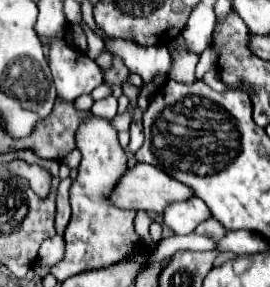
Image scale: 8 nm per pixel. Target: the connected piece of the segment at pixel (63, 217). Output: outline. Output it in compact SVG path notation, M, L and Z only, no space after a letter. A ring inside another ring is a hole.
M64 179L58 187L58 203L56 203L56 231L62 237L68 223L70 223L70 201L68 201L68 189L72 179Z

